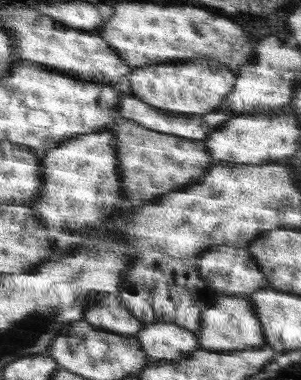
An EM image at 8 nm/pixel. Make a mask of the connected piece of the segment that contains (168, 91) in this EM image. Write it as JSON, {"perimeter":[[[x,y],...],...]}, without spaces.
{"perimeter":[[[189,59],[183,62],[157,63],[134,67],[128,74],[132,94],[138,99],[157,107],[163,112],[178,115],[207,114],[217,111],[235,88],[236,72],[225,63],[203,59]]]}

